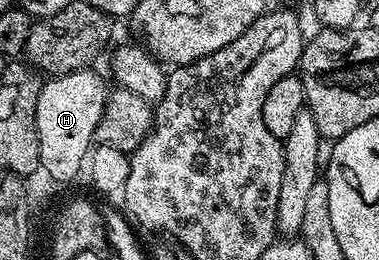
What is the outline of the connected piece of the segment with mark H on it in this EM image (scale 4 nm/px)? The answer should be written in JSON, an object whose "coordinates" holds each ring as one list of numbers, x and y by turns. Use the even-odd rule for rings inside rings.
{"coordinates":[[83,70,47,79,36,102,36,134,40,142,40,166,54,180,74,180,80,164,95,143,96,126,104,114,108,87,94,70]]}

